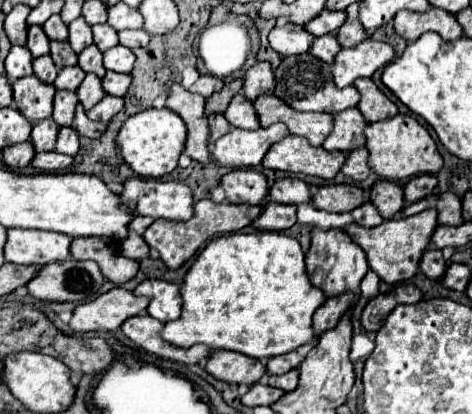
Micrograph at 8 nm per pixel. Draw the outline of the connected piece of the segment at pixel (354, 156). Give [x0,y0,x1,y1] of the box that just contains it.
[341,148,371,180]

